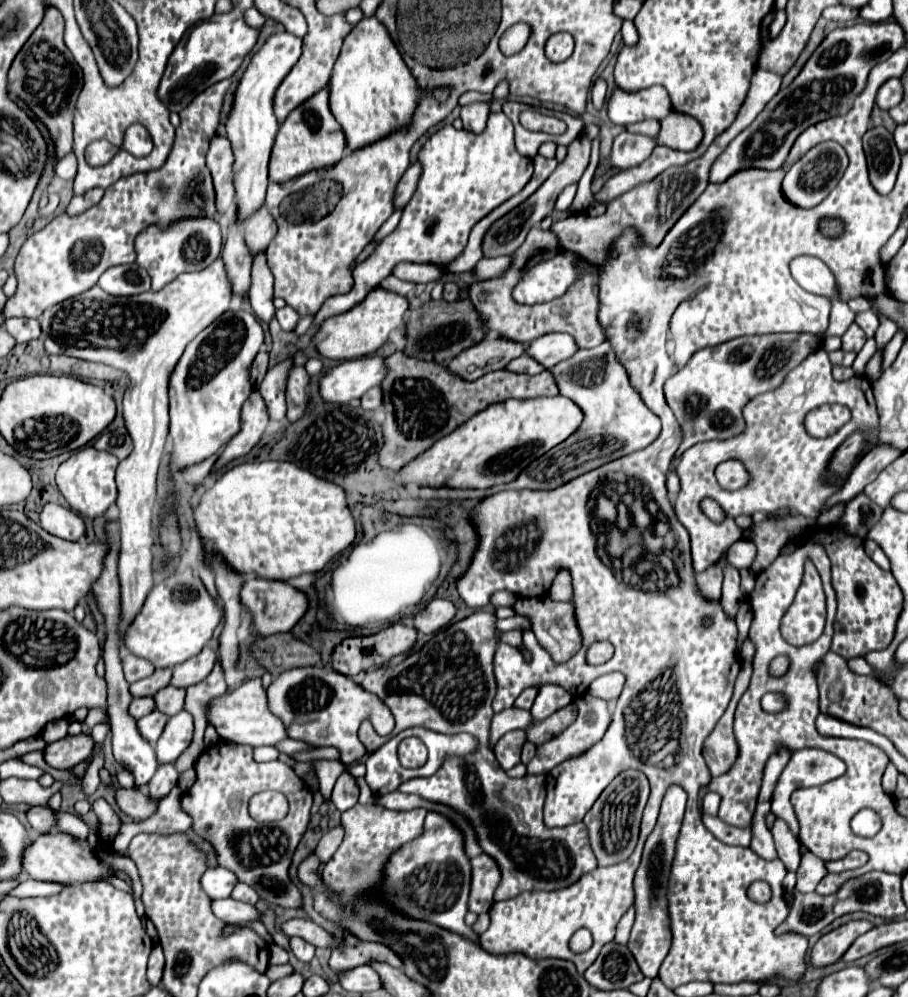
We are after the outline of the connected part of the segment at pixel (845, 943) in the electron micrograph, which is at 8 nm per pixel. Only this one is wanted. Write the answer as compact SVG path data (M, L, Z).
M867 919L861 921L847 921L845 925L833 929L831 933L825 933L819 937L819 941L811 949L811 965L813 967L827 967L837 963L845 951L851 947L851 943L863 935L865 931L873 929L875 925Z

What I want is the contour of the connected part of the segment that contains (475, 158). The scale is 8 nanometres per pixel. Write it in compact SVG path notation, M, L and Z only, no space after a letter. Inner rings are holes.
M503 111L489 113L487 125L481 133L465 129L457 131L453 125L441 127L421 147L419 163L421 177L411 201L403 209L397 229L377 245L371 259L365 259L365 263L359 263L353 269L353 289L323 303L313 321L311 333L317 331L317 325L323 319L345 313L363 301L371 289L391 275L397 263L447 263L449 259L455 259L465 249L473 225L509 197L517 195L533 173L531 159L519 155L515 149L513 123L503 115Z

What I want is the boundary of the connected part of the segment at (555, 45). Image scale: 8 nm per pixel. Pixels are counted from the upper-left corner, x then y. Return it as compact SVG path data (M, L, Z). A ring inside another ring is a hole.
M557 33L547 41L547 57L551 61L565 61L573 53L573 37L567 33Z

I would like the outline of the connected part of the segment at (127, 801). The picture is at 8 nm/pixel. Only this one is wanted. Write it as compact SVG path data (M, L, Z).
M119 787L115 791L115 803L133 821L143 821L143 819L151 817L157 811L157 805L145 793L141 793L139 789L123 789L123 787Z

